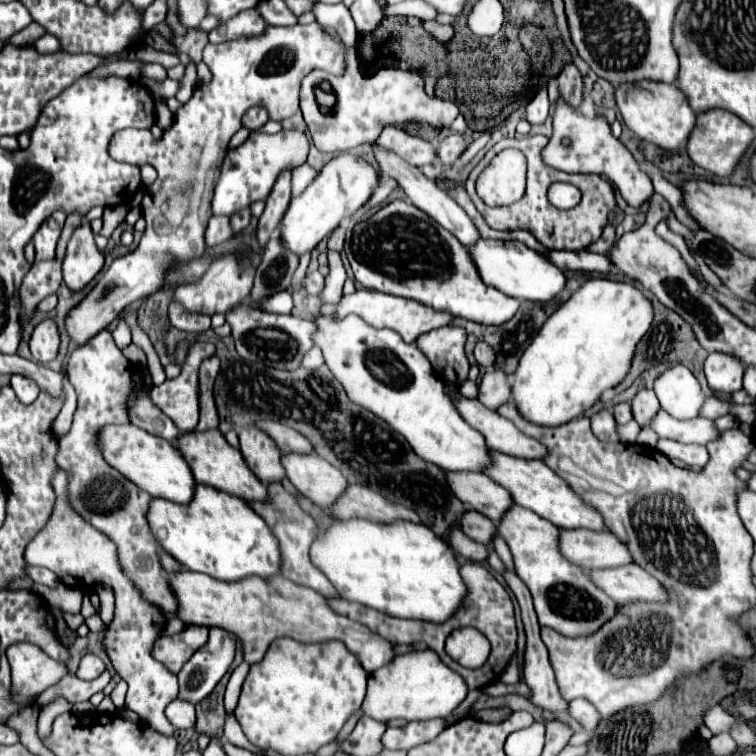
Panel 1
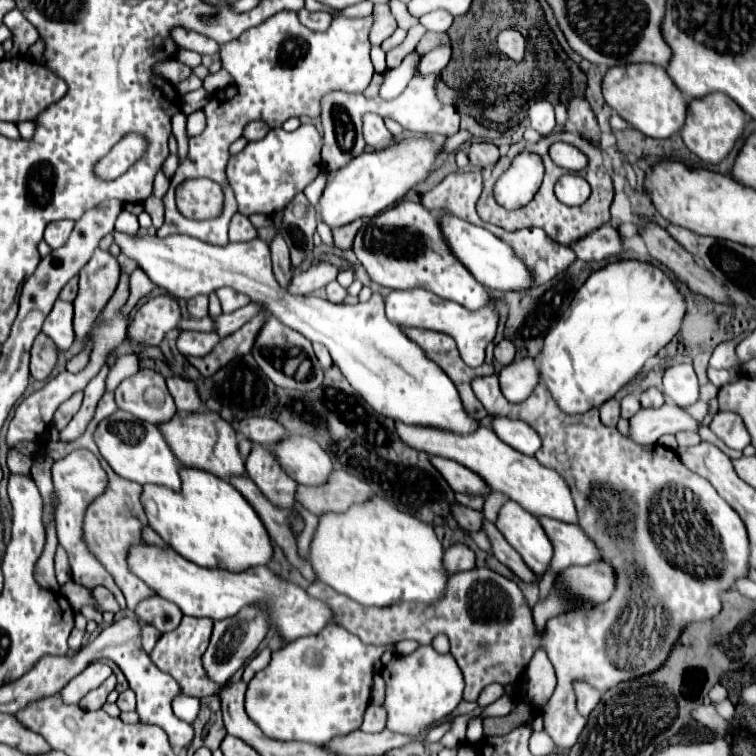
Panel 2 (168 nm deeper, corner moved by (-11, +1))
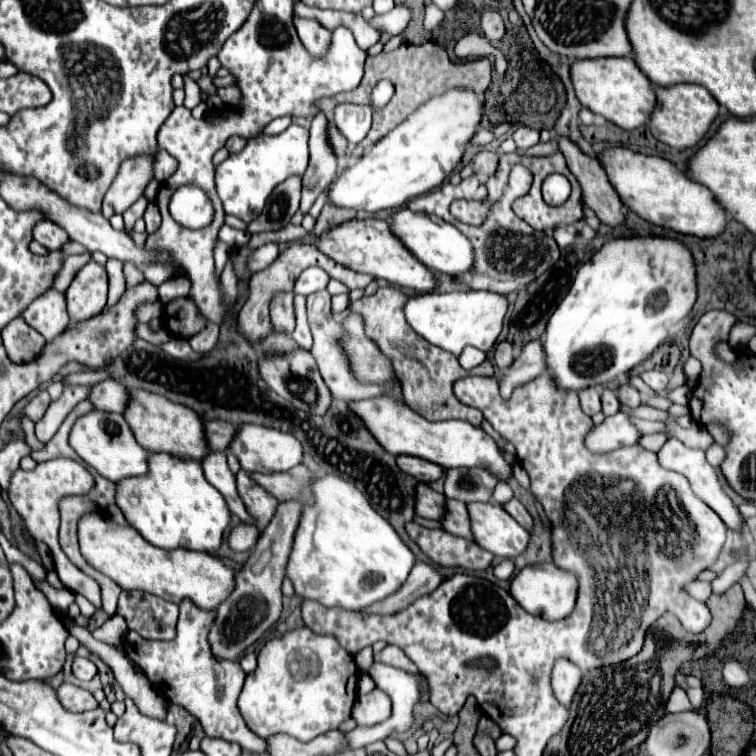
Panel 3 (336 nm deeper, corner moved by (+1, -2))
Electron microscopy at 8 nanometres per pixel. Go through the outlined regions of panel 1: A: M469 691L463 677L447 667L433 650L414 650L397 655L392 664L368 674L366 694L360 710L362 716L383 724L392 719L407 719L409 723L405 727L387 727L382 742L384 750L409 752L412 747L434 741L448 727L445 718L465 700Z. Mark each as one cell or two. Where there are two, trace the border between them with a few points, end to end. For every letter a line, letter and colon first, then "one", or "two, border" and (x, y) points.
A: two, border (444, 718), (433, 717), (409, 721)

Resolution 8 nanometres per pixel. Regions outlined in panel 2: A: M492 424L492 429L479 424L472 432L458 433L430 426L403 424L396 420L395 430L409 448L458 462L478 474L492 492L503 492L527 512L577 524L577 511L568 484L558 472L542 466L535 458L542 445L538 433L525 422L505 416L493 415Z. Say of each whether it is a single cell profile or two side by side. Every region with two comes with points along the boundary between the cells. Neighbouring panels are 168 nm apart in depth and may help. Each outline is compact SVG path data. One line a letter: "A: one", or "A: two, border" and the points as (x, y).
A: two, border (492, 428), (501, 440), (516, 450), (534, 457)

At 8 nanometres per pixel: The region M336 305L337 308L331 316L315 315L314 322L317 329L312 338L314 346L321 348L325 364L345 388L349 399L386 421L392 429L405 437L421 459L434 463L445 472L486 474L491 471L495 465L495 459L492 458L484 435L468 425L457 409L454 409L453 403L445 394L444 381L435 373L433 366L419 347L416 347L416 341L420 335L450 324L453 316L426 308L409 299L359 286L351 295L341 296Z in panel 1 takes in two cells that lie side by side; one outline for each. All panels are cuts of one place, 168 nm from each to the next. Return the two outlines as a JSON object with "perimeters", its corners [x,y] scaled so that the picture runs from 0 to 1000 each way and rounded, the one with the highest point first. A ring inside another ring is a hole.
{"perimeters":[[[[475,378],[464,390],[451,392],[450,398],[444,403],[446,407],[438,417],[442,423],[450,425],[459,417],[470,415],[492,433],[515,434],[526,438],[536,454],[550,455],[556,443],[571,438],[571,435],[590,431],[599,423],[599,418],[594,414],[578,413],[574,409],[552,402],[549,398],[521,393],[521,390],[501,385],[485,384]]],[[[419,415],[415,426],[419,431],[413,443],[415,458],[425,460],[430,481],[450,504],[467,533],[511,557],[519,567],[536,578],[557,607],[574,612],[589,624],[643,627],[649,623],[655,607],[651,606],[640,575],[619,562],[604,541],[601,541],[599,533],[589,521],[587,504],[579,499],[573,484],[550,455],[536,454],[529,440],[521,435],[492,433],[470,415],[459,417],[450,425],[442,423],[437,417]]]]}

